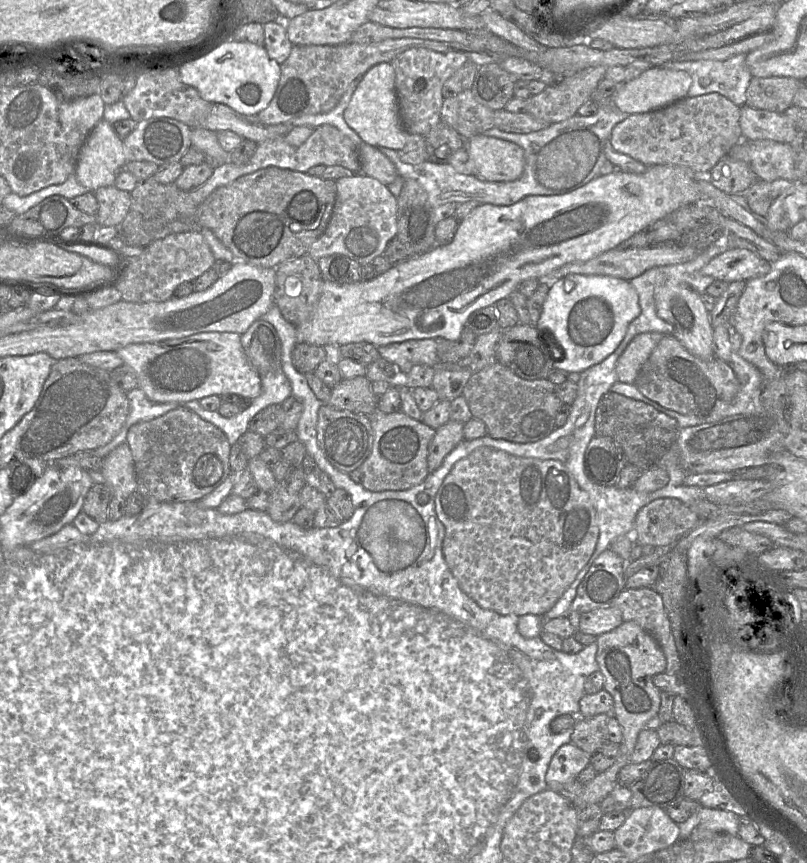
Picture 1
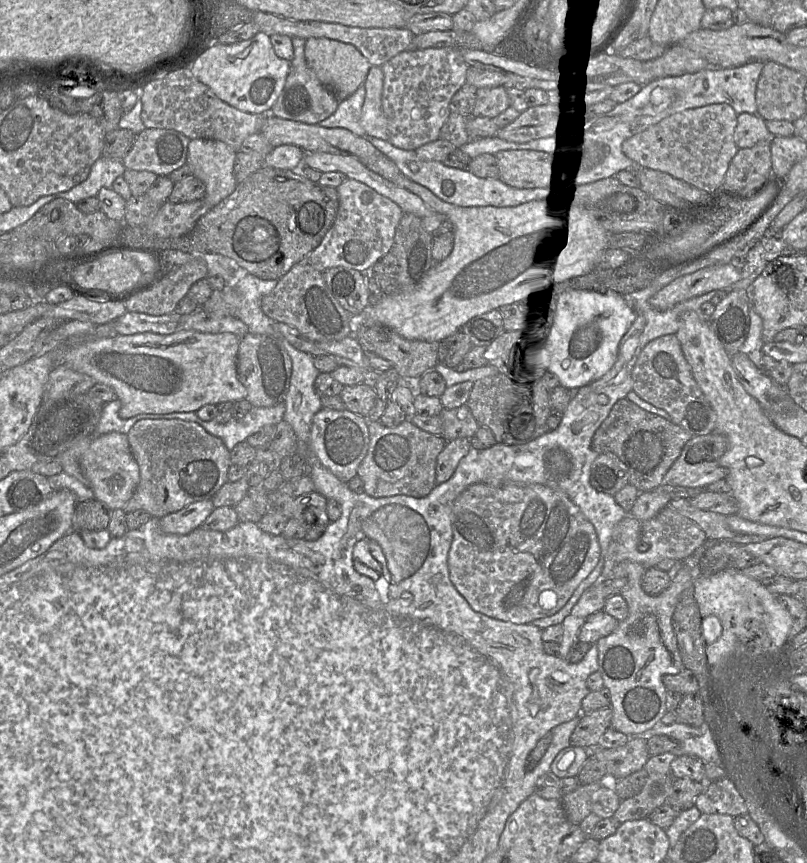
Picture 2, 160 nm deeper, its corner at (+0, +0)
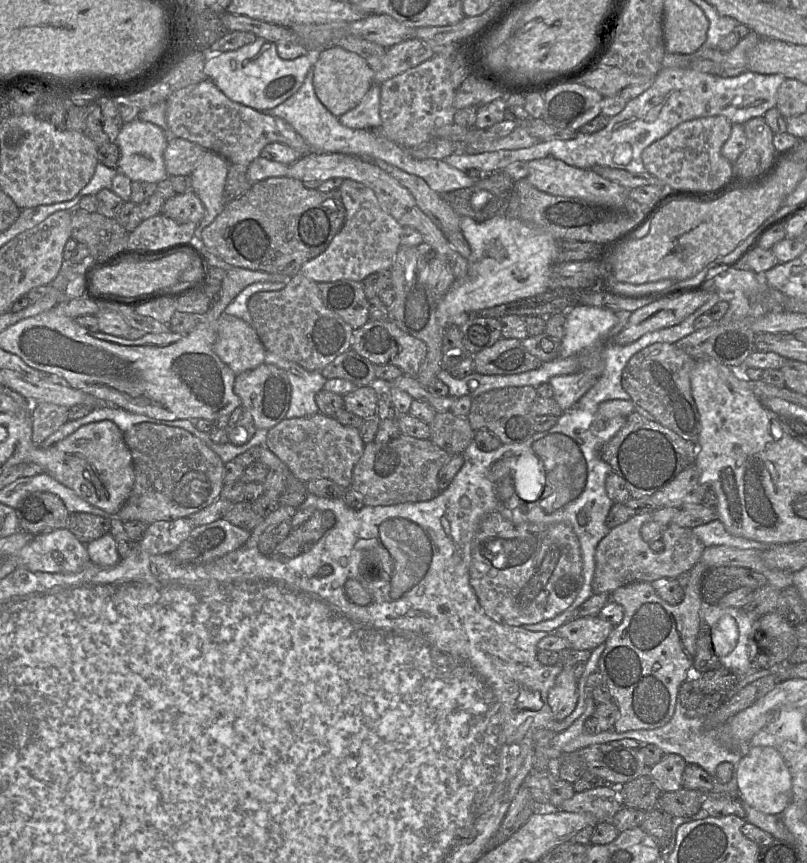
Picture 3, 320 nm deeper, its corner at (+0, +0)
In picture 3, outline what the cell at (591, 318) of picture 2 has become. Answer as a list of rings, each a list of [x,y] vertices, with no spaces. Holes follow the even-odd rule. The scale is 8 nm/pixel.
[[[572,305],[564,314],[566,319],[566,333],[561,340],[559,356],[566,358],[579,355],[581,369],[574,374],[553,376],[549,383],[554,391],[554,399],[563,412],[568,411],[579,399],[597,382],[603,371],[602,349],[607,343],[607,334],[617,322],[617,313],[611,309]]]

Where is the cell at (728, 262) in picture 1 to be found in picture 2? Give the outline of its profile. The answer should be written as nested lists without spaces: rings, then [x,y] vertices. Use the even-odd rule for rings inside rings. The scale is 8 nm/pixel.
[[[737,263],[709,266],[678,277],[652,296],[650,305],[658,311],[666,311],[691,298],[725,290],[741,279],[738,266]]]

